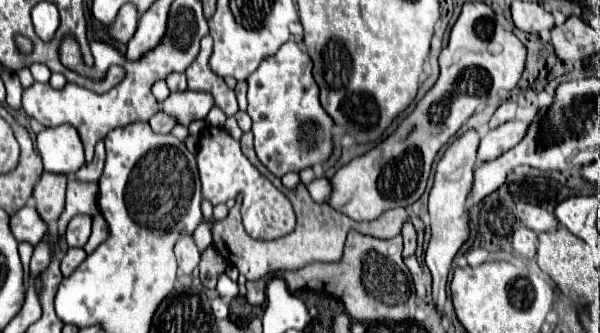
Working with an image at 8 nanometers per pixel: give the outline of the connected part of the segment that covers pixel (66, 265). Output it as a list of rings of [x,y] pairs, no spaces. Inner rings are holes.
[[[69,248],[69,252],[63,256],[61,263],[60,263],[60,269],[62,272],[62,275],[67,278],[67,276],[71,276],[73,274],[73,270],[83,262],[87,258],[87,254],[85,254],[85,250],[75,250],[75,248]]]

